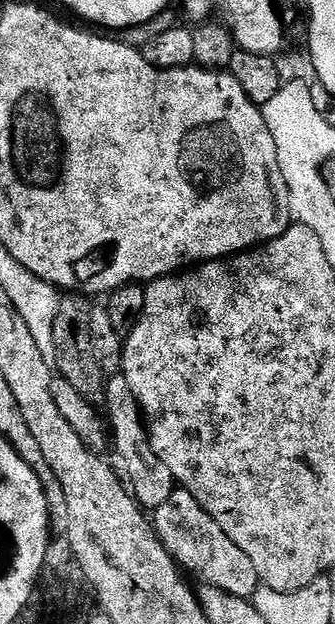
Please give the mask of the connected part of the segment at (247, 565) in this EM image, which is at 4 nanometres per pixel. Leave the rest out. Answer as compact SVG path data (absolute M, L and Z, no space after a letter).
M172 493L170 502L161 504L153 511L153 530L159 533L158 541L171 553L176 563L184 571L192 570L200 574L204 583L220 586L226 594L246 599L250 599L259 588L261 583L257 570L249 556L219 532L218 524L195 503L192 494Z

